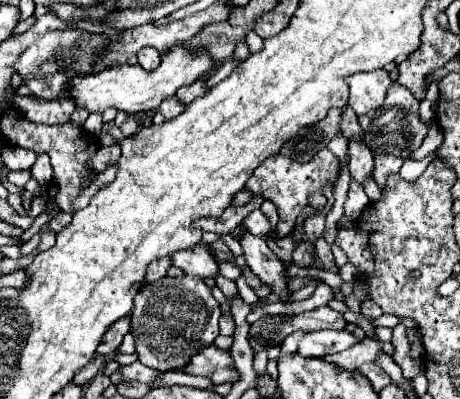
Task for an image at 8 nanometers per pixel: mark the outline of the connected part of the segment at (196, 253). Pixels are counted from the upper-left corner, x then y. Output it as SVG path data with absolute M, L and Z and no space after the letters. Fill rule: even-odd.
M193 246L191 250L183 250L175 254L173 264L181 268L185 274L193 274L203 280L219 276L219 266L205 246Z

